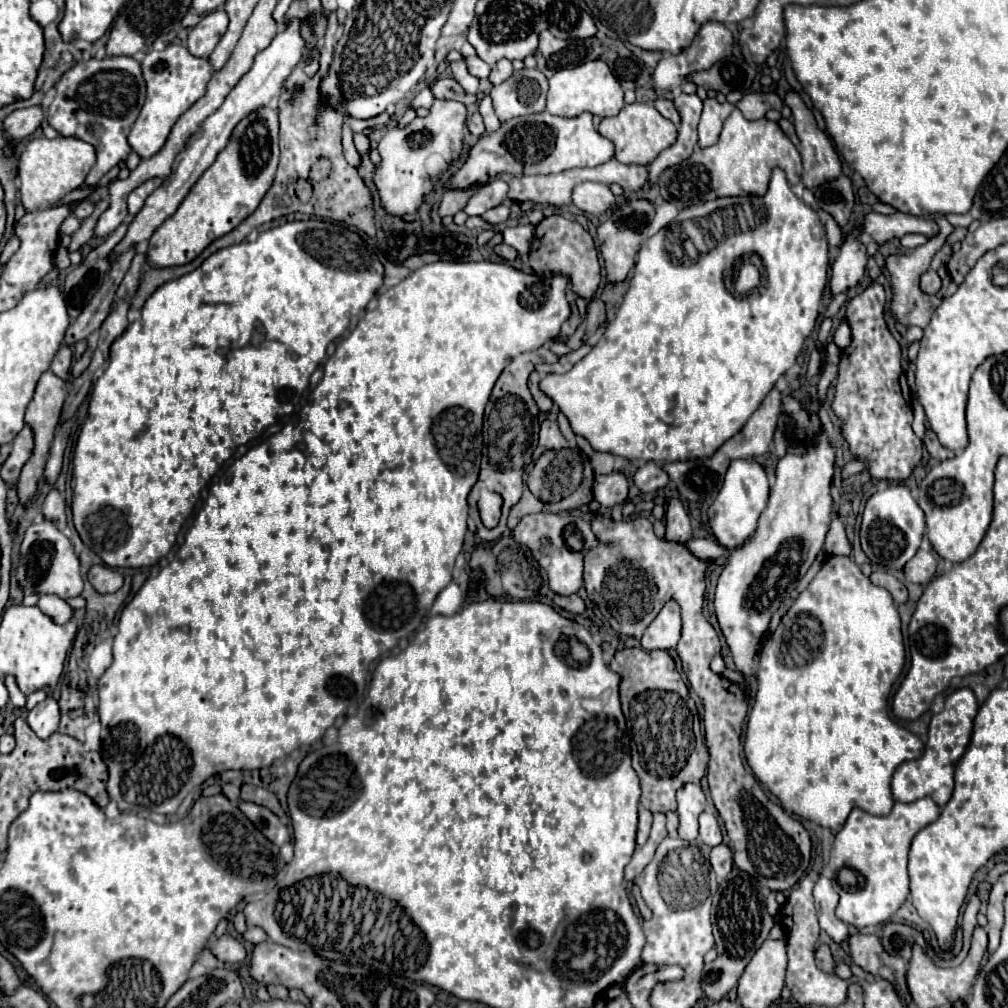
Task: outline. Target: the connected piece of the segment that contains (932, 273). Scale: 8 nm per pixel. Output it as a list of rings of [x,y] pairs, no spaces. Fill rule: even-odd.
[[[928,270],[924,272],[924,276],[920,278],[920,286],[924,292],[928,294],[936,294],[940,290],[940,276],[936,270]]]

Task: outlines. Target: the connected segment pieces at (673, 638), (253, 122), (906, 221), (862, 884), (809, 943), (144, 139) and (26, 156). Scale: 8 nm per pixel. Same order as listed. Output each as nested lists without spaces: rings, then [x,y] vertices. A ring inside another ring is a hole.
[[[670,600],[640,638],[644,650],[674,650],[680,640],[680,606]]]
[[[260,108],[246,116],[232,132],[228,146],[218,152],[214,164],[198,178],[178,210],[152,234],[146,256],[154,268],[184,266],[192,262],[212,240],[234,230],[260,204],[274,182],[278,166],[278,114]]]
[[[868,212],[864,216],[862,230],[870,234],[878,244],[884,244],[892,238],[902,238],[904,234],[910,234],[910,232],[924,234],[930,238],[938,232],[938,224],[934,220],[922,220],[922,218],[904,214],[904,212],[894,212],[888,216]]]
[[[920,798],[916,802],[910,804],[902,804],[896,802],[892,812],[886,816],[872,816],[860,808],[854,808],[846,820],[846,824],[842,826],[842,830],[836,834],[836,840],[832,844],[832,852],[830,852],[830,870],[836,876],[836,892],[840,894],[840,904],[836,908],[836,916],[840,920],[844,920],[846,924],[854,926],[854,928],[866,928],[866,926],[876,926],[876,924],[884,924],[886,920],[890,920],[896,910],[904,904],[906,896],[908,896],[908,870],[906,870],[906,862],[908,862],[908,850],[910,850],[910,842],[916,836],[918,830],[922,830],[924,826],[928,826],[930,822],[934,822],[940,814],[940,808],[936,806],[936,802],[932,798]]]
[[[808,872],[788,894],[786,904],[778,910],[778,924],[786,930],[786,948],[788,948],[788,970],[786,970],[786,986],[792,992],[792,998],[798,1004],[818,1004],[818,1006],[838,1006],[846,1000],[846,990],[850,980],[842,980],[838,976],[826,974],[814,964],[814,950],[820,936],[818,916],[814,910],[812,888],[818,880],[816,872]]]
[[[170,44],[162,52],[152,50],[146,54],[142,60],[142,74],[148,96],[128,134],[128,144],[142,160],[146,160],[164,146],[174,122],[206,92],[206,84],[212,78],[212,66],[208,64],[208,58],[194,58],[186,46]]]
[[[56,136],[56,138],[34,138],[26,144],[18,158],[18,178],[20,178],[20,194],[22,194],[22,204],[26,210],[34,208],[46,208],[56,204],[64,194],[70,190],[76,190],[90,168],[96,162],[96,150],[92,144],[72,138],[72,136]]]

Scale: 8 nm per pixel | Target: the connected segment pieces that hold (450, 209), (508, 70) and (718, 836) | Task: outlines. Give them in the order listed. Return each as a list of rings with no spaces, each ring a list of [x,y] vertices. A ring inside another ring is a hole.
[[[450,190],[444,194],[442,204],[440,204],[440,216],[454,216],[456,212],[460,212],[468,202],[468,196],[460,190]]]
[[[500,60],[490,74],[490,82],[492,84],[502,84],[504,80],[508,80],[512,76],[512,62],[510,60]]]
[[[702,812],[700,818],[700,840],[708,846],[716,846],[722,842],[722,830],[718,826],[718,820],[714,814],[708,814],[708,812]]]

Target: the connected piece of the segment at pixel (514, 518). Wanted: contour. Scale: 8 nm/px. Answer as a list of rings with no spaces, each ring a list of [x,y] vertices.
[[[525,486],[520,504],[516,504],[516,508],[512,508],[512,512],[510,512],[510,516],[508,516],[508,528],[514,530],[516,524],[520,522],[520,518],[526,516],[526,514],[546,512],[546,506],[548,506],[548,504],[542,504],[534,494],[530,494],[530,490]]]

